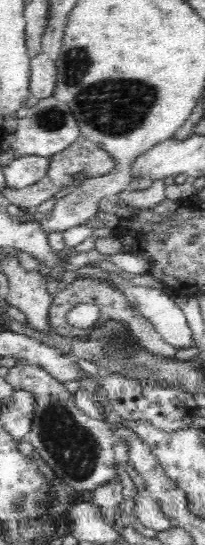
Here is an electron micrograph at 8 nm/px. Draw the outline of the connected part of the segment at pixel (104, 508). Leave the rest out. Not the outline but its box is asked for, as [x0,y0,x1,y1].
[90,477,123,528]

